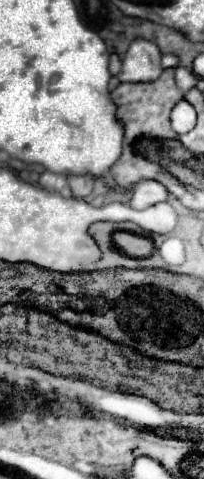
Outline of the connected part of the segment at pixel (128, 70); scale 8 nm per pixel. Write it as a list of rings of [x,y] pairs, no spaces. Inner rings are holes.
[[[134,39],[122,59],[122,71],[118,75],[120,83],[140,83],[154,81],[162,73],[160,49],[148,39]]]

